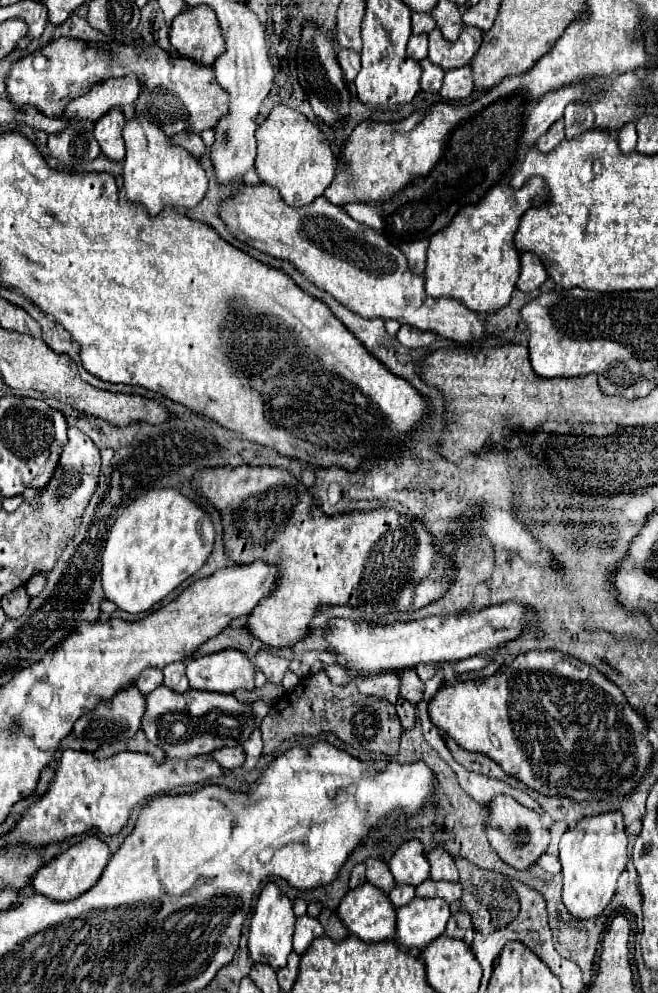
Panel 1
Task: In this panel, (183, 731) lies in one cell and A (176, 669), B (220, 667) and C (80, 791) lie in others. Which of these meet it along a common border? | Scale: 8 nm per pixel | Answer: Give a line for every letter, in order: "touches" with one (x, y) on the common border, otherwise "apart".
A: touches (174, 690)
B: touches (210, 691)
C: touches (187, 758)

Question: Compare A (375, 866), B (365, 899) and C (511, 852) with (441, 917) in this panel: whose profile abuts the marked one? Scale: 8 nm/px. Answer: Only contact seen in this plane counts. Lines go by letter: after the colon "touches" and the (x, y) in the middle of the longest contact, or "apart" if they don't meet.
A: apart
B: touches (395, 923)
C: apart

